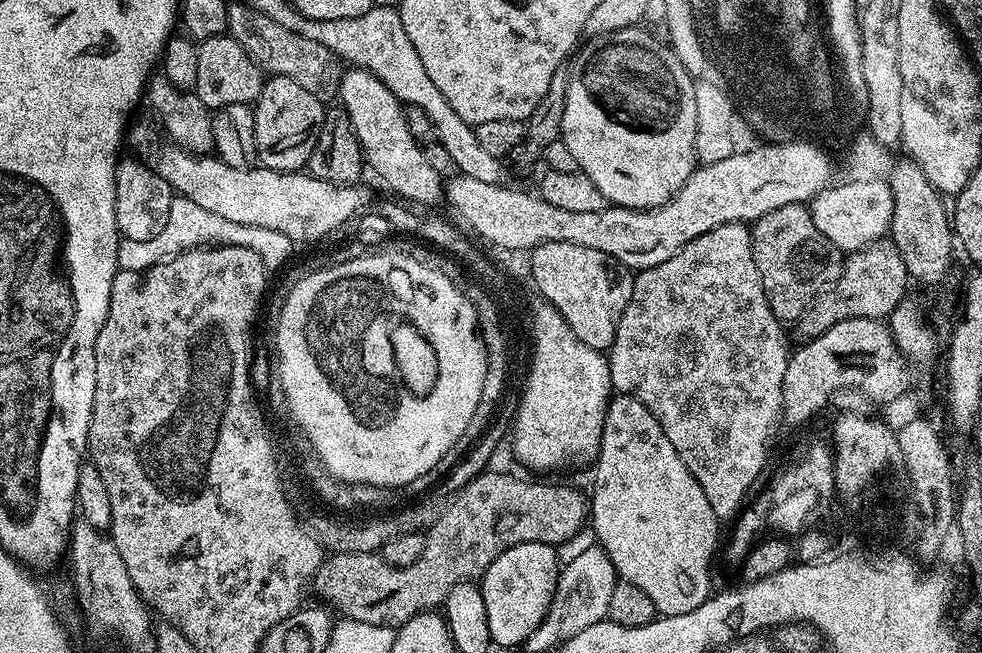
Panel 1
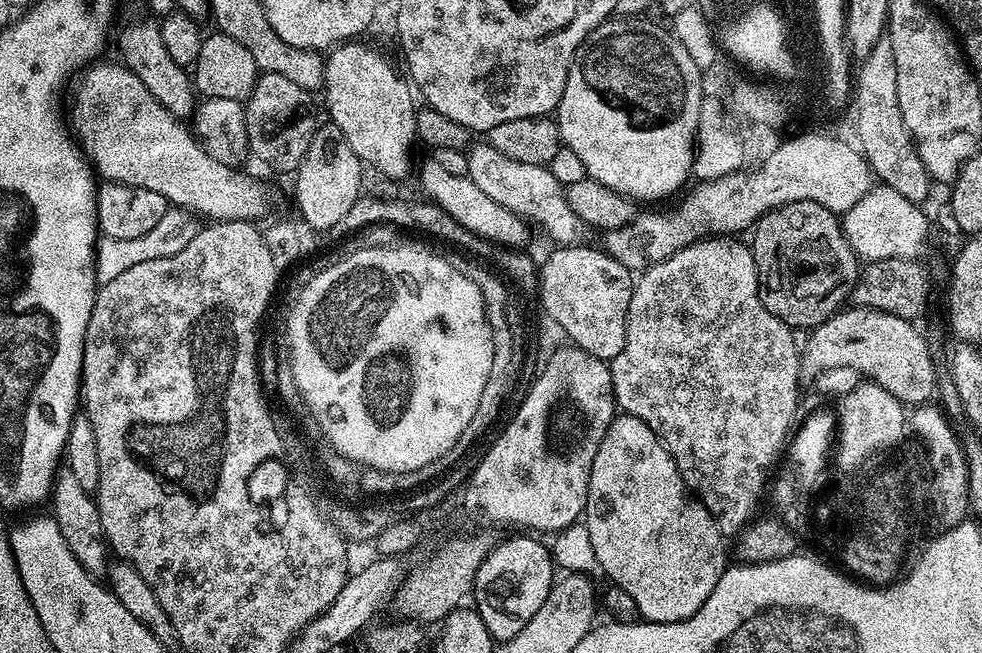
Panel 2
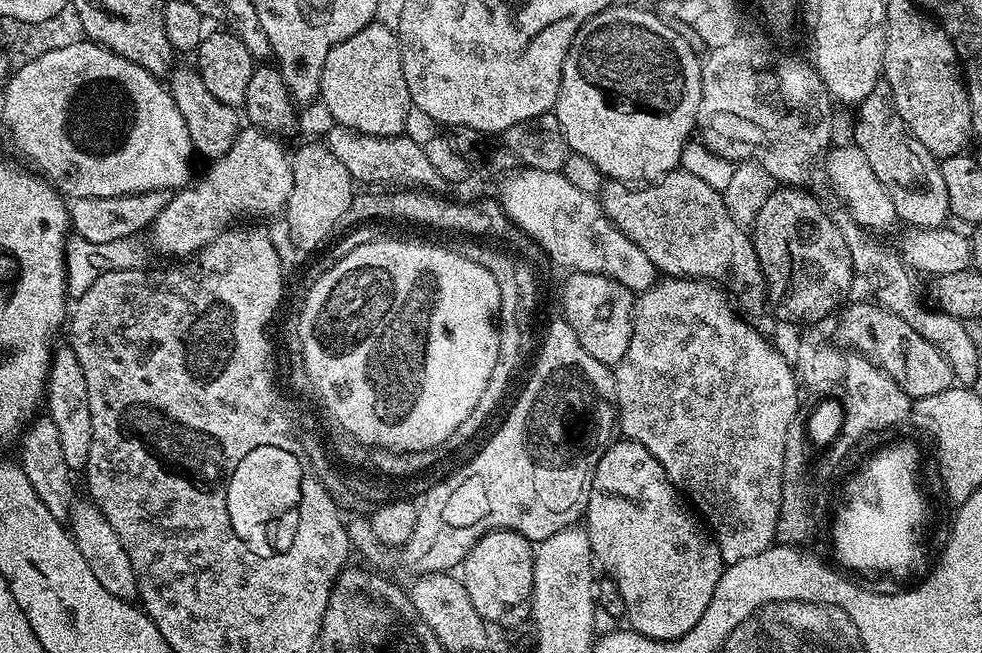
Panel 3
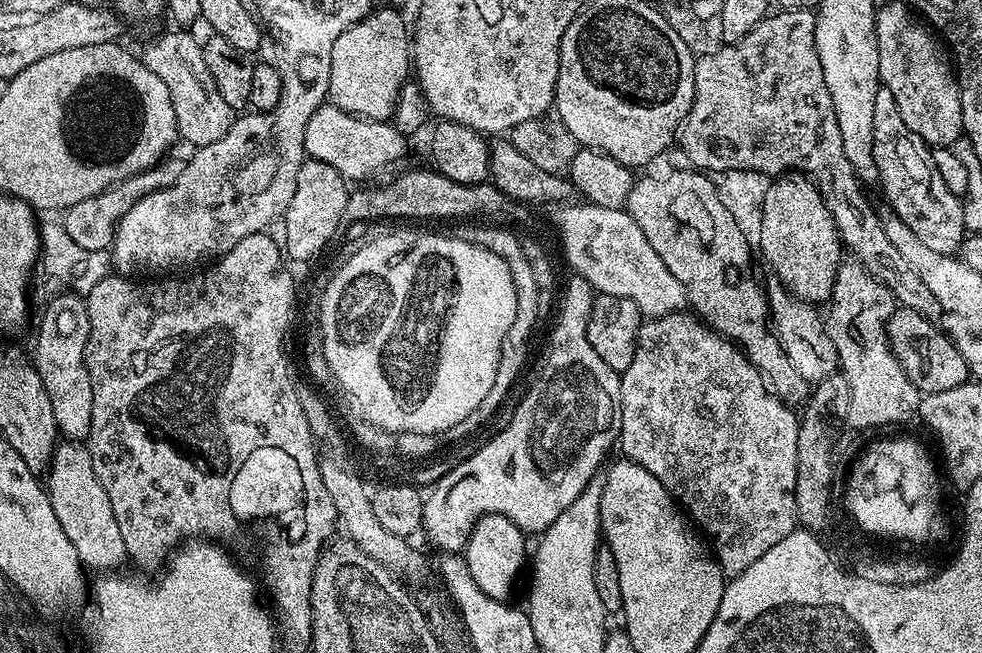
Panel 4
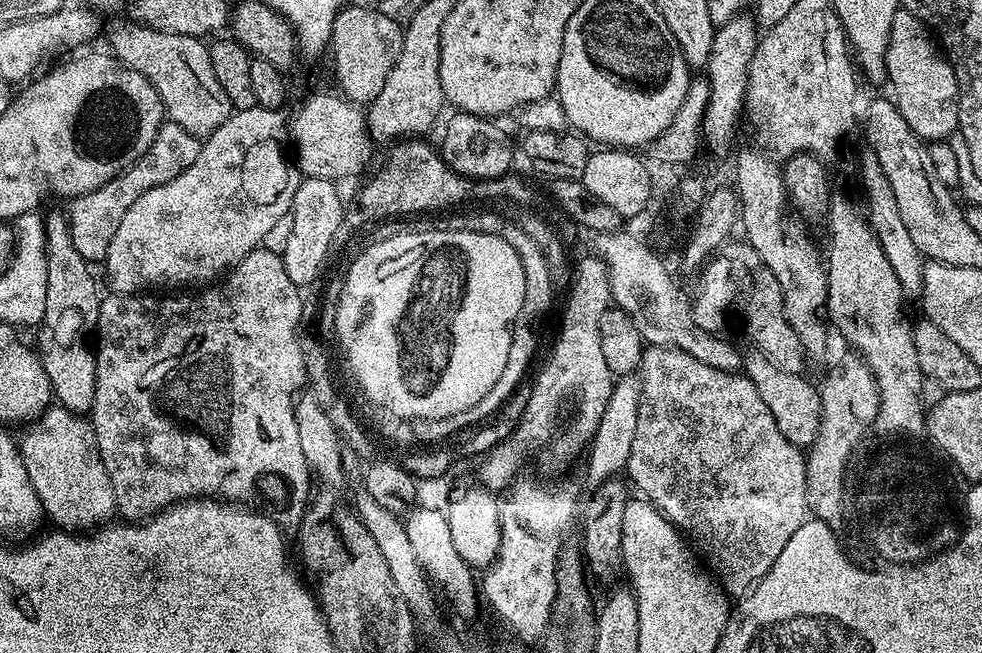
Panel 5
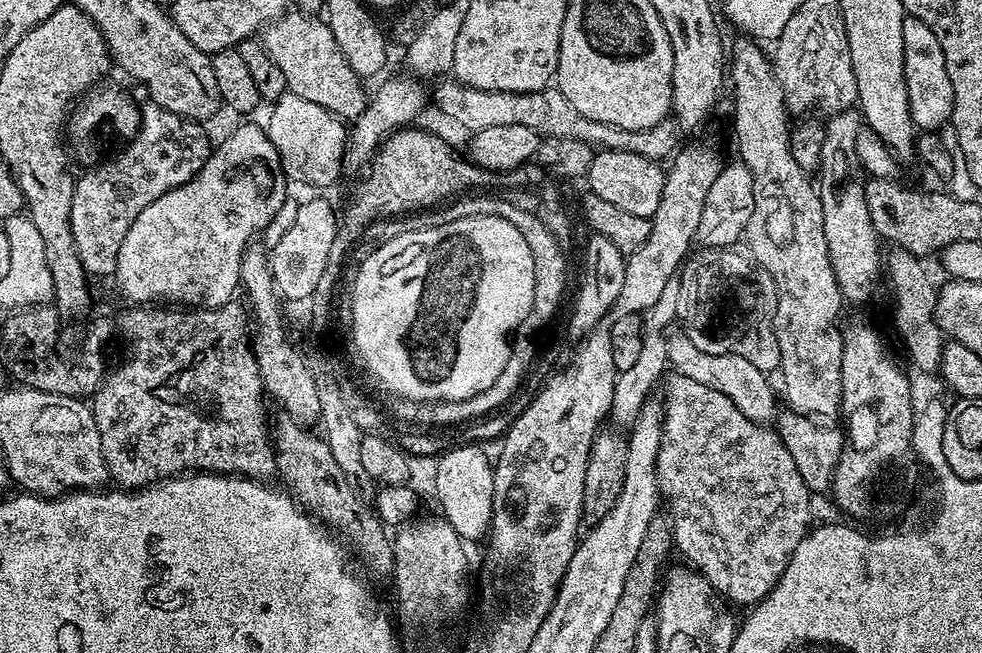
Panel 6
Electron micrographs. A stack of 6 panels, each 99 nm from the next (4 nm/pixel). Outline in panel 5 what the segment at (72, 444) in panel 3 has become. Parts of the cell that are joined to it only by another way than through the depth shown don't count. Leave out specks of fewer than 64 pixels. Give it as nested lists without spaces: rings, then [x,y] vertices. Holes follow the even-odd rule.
[[[63,211],[47,213],[44,216],[44,229],[46,230],[46,314],[42,314],[42,322],[38,325],[40,332],[36,336],[35,347],[42,366],[46,370],[46,378],[50,378],[52,395],[59,407],[79,412],[81,414],[91,413],[94,406],[94,390],[96,389],[96,358],[93,349],[89,347],[93,339],[98,314],[100,313],[100,302],[102,292],[96,289],[96,280],[92,277],[89,261],[74,250],[74,238],[70,238],[70,226],[68,217]]]

